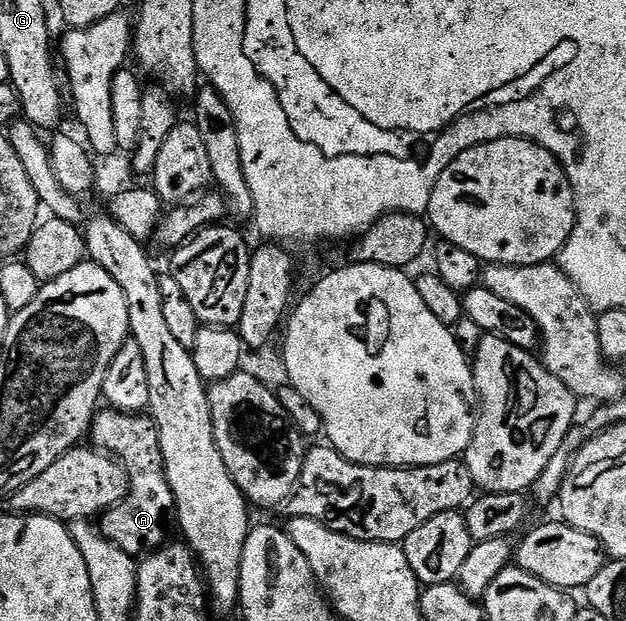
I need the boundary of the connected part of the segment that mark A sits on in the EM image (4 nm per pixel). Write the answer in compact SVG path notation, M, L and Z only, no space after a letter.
M99 409L91 421L89 439L98 450L114 455L131 478L131 490L127 492L127 498L122 499L116 507L102 512L101 530L108 544L120 547L132 557L142 557L164 546L168 542L167 534L171 527L173 531L176 526L177 508L173 489L165 473L163 450L155 420L139 413Z

